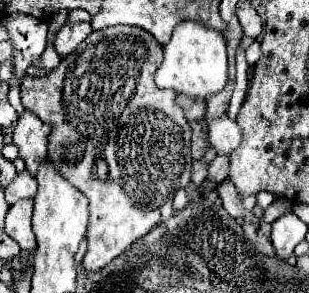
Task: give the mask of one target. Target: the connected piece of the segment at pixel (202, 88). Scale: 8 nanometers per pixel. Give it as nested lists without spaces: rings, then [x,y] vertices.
[[[195,21],[179,23],[171,41],[163,45],[163,63],[155,73],[155,83],[161,89],[173,89],[197,99],[219,93],[227,85],[227,51],[223,35]]]

